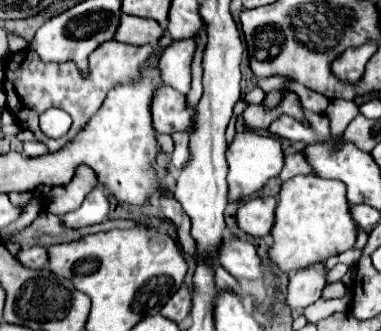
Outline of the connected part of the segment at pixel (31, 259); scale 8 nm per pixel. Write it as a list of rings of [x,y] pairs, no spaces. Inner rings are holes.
[[[34,246],[34,248],[24,248],[16,254],[16,260],[22,264],[22,266],[28,266],[28,268],[34,268],[34,270],[40,270],[46,266],[46,250],[40,248],[40,246]]]

